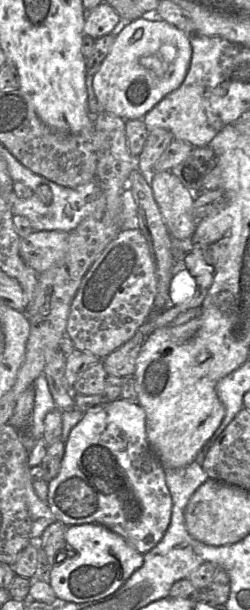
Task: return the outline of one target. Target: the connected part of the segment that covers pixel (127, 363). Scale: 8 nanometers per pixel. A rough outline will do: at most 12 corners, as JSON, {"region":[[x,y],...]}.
{"region":[[138,330],[103,359],[107,375],[134,377],[147,336]]}

